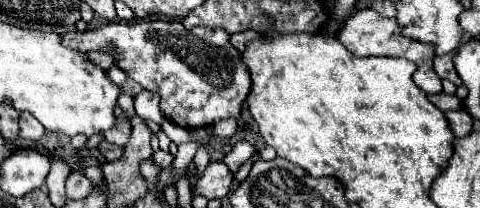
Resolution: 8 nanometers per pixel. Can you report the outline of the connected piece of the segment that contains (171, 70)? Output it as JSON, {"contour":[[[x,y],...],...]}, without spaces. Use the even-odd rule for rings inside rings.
{"contour":[[[148,19],[138,23],[110,23],[84,33],[64,33],[64,45],[80,51],[106,49],[108,43],[120,51],[116,65],[144,89],[158,93],[162,97],[160,107],[164,117],[180,127],[200,129],[220,119],[236,119],[250,93],[250,73],[224,29],[186,29],[172,19]]]}

